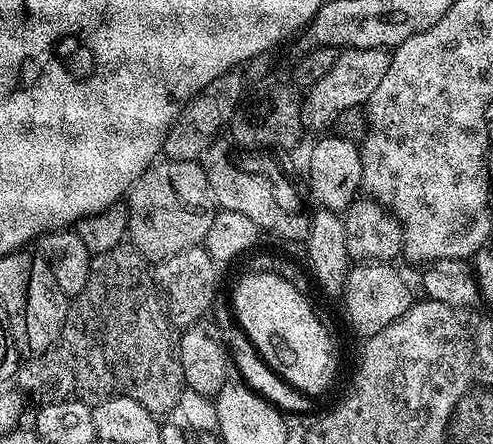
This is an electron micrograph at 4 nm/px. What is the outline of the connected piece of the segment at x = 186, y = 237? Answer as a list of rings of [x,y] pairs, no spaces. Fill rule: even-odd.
[[[174,159],[158,161],[148,167],[139,177],[139,181],[135,181],[132,189],[129,190],[127,206],[129,208],[128,242],[149,261],[160,261],[188,247],[204,244],[207,229],[211,229],[211,221],[215,221],[219,210],[215,193],[211,193],[211,185],[207,181],[204,166],[197,161]]]

